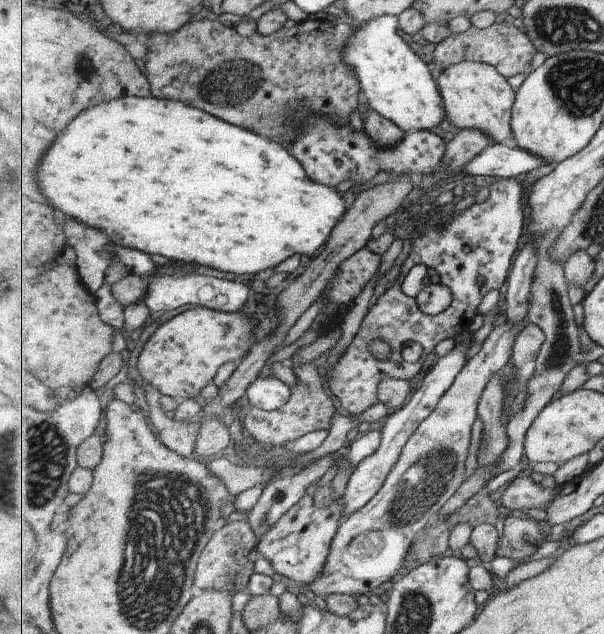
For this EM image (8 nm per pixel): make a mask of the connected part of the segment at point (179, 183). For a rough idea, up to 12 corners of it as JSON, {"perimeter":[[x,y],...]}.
{"perimeter":[[113,98],[37,170],[117,246],[231,274],[348,212],[287,146]]}

